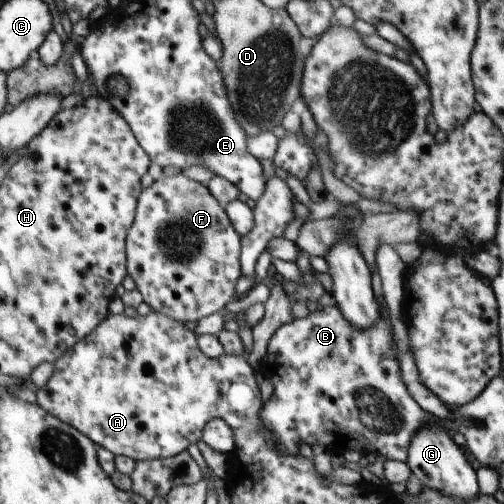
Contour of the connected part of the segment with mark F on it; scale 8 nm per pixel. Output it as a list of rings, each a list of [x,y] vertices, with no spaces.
[[[182,173],[171,178],[162,176],[152,186],[142,190],[125,248],[127,275],[136,283],[143,302],[152,311],[185,324],[199,322],[237,299],[235,286],[241,277],[241,236],[235,232],[225,208],[210,195],[208,188]]]

